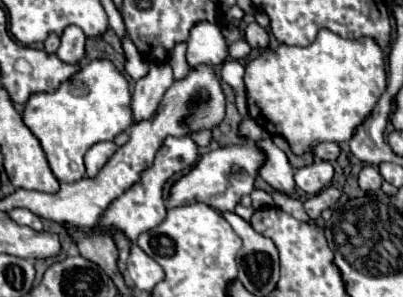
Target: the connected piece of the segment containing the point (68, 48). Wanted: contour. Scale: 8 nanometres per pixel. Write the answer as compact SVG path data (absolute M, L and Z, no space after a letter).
M70 25L60 39L60 47L58 47L56 55L62 61L66 61L68 65L78 65L84 61L84 43L86 43L86 37L84 37L82 29Z

